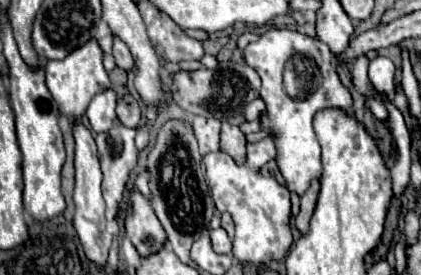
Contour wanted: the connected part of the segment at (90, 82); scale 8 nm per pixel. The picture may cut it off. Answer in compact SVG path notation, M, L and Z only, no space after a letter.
M89 39L89 43L77 47L77 51L73 51L73 55L67 55L65 59L49 59L45 63L45 75L47 89L57 101L59 111L69 119L81 119L93 95L111 87L107 71L103 69L103 49L97 39Z

